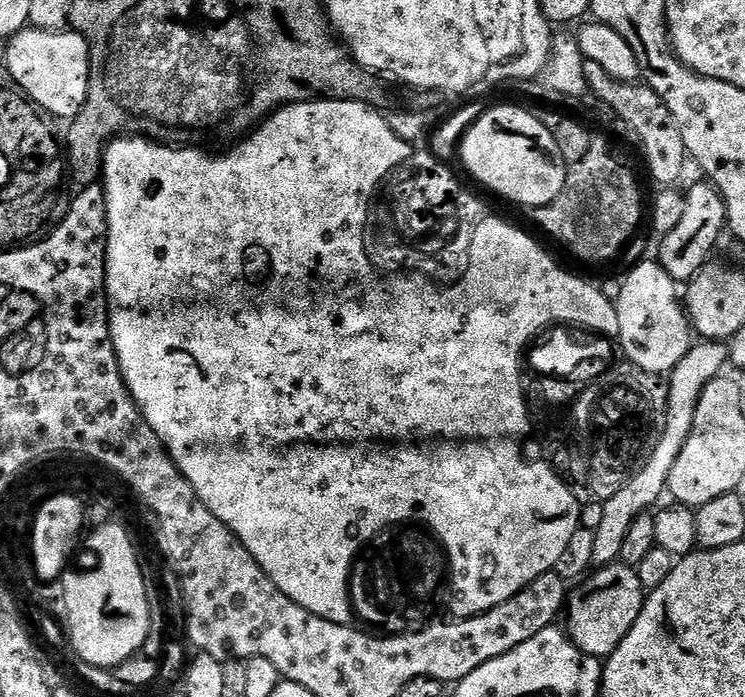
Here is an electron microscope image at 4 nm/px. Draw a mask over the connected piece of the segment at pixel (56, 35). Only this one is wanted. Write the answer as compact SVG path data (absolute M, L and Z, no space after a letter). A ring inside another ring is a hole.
M29 26L23 28L17 36L11 37L7 45L8 52L2 60L16 85L27 94L36 107L44 109L49 116L57 121L72 121L82 110L88 93L88 43L86 38L82 38L82 34L71 30L47 32Z

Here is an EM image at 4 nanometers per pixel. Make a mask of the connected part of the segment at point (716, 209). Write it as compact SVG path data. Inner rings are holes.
M706 180L692 185L684 194L684 214L670 233L663 235L656 254L657 261L670 274L672 280L684 284L691 280L709 263L715 248L727 225L725 202L720 192Z

